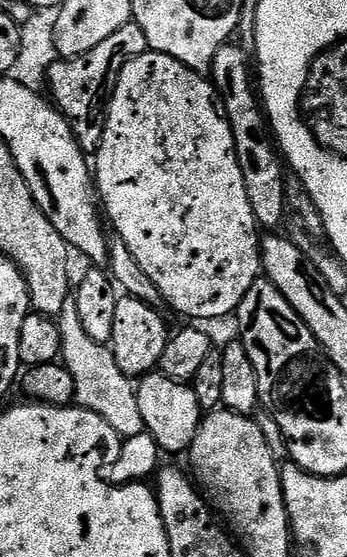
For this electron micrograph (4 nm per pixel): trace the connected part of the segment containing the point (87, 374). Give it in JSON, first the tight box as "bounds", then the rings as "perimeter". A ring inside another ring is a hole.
{"bounds":[58,297,144,440],"perimeter":[[[70,297],[58,316],[60,324],[60,359],[65,369],[74,377],[75,406],[85,407],[90,413],[98,413],[110,429],[119,433],[121,440],[138,437],[144,430],[142,409],[138,409],[136,383],[126,373],[118,369],[118,361],[114,361],[111,346],[99,343],[86,337],[86,329],[78,318],[78,305],[75,298]]]}

